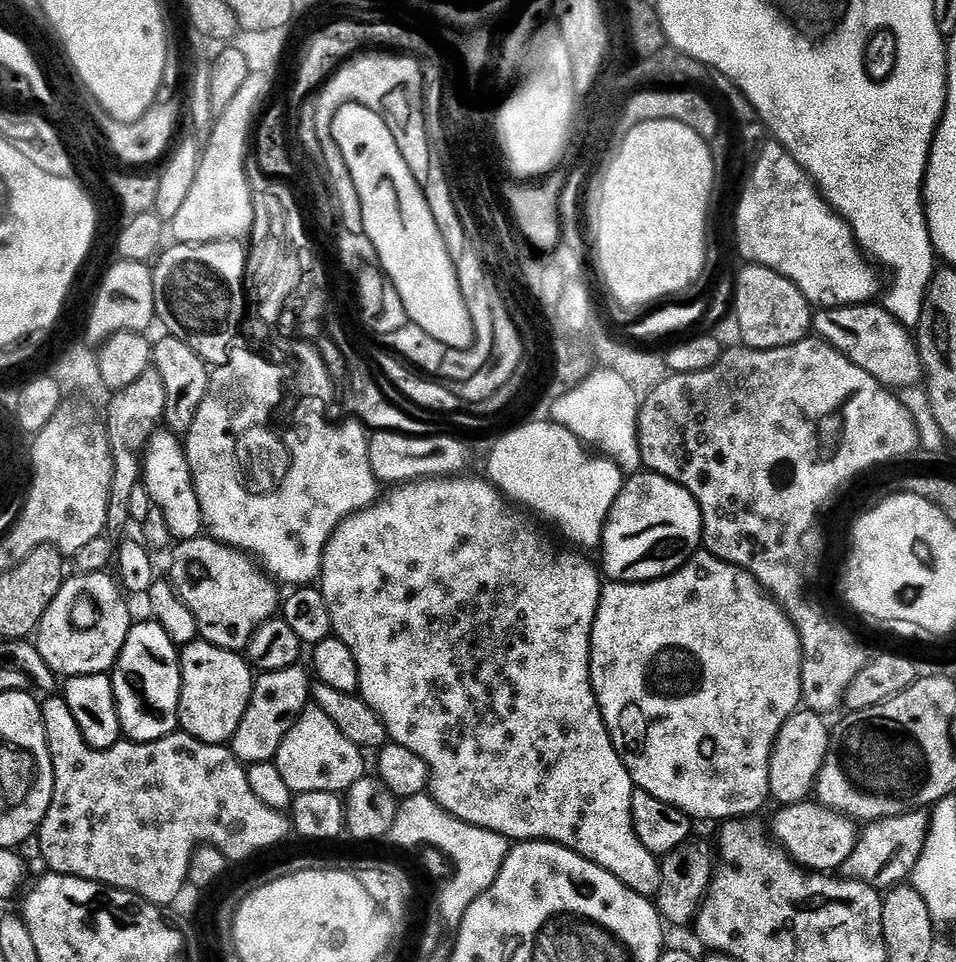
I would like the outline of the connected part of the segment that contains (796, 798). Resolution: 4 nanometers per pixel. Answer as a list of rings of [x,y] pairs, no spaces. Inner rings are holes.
[[[797,710],[782,726],[780,736],[772,747],[772,758],[768,763],[770,778],[768,790],[771,799],[777,800],[777,805],[801,804],[813,795],[816,779],[820,776],[828,753],[830,724],[824,720],[827,719],[821,713]]]

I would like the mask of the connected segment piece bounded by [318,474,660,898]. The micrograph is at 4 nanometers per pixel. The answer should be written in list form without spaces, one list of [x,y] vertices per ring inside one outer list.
[[[461,474],[447,478],[433,478],[431,480],[413,480],[410,484],[401,484],[393,487],[389,491],[392,492],[389,496],[381,495],[375,504],[371,504],[369,508],[363,508],[361,512],[352,513],[351,516],[346,517],[334,530],[334,534],[324,551],[324,561],[320,567],[320,575],[318,577],[318,587],[321,594],[326,598],[326,606],[330,606],[330,618],[332,619],[332,630],[335,639],[346,642],[346,646],[350,646],[350,654],[354,654],[354,662],[358,662],[358,682],[360,683],[358,694],[368,703],[370,710],[374,710],[374,714],[378,714],[378,718],[382,718],[382,722],[388,731],[389,741],[398,746],[406,746],[406,750],[412,751],[413,754],[418,754],[418,758],[422,758],[422,762],[426,762],[430,794],[445,810],[450,814],[454,814],[454,818],[462,818],[462,822],[470,822],[474,826],[485,828],[494,834],[504,836],[509,842],[549,840],[552,844],[561,844],[564,848],[574,850],[582,858],[593,860],[598,866],[602,866],[602,870],[614,874],[614,878],[618,878],[627,888],[634,890],[638,895],[649,898],[655,897],[660,885],[660,860],[650,850],[646,850],[646,846],[642,846],[642,842],[632,825],[632,794],[634,785],[630,774],[626,770],[626,766],[622,762],[622,758],[618,754],[618,750],[614,746],[614,742],[610,738],[608,727],[604,724],[600,707],[596,701],[596,695],[592,689],[592,675],[590,674],[592,627],[594,626],[596,611],[600,605],[601,573],[598,571],[597,565],[595,568],[586,557],[579,556],[579,554],[584,555],[579,551],[576,551],[577,553],[567,552],[564,548],[556,548],[554,541],[547,540],[540,533],[539,526],[535,524],[537,521],[535,519],[532,519],[533,521],[527,520],[523,516],[523,514],[525,515],[523,511],[509,506],[506,503],[504,493],[500,489],[495,488],[487,479],[481,478],[481,480],[475,480],[474,477],[468,475]]]

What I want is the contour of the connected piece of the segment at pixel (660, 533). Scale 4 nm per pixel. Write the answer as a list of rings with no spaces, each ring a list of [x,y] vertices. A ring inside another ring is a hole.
[[[641,470],[625,479],[624,488],[604,524],[603,575],[621,584],[661,580],[701,551],[703,538],[704,516],[694,497],[680,484],[657,472]]]

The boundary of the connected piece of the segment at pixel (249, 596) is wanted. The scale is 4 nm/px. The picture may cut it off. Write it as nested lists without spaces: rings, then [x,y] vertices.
[[[211,538],[181,540],[171,549],[172,576],[170,583],[176,593],[190,606],[194,618],[198,622],[199,639],[210,642],[219,648],[231,652],[243,653],[255,634],[265,622],[273,619],[282,608],[282,592],[277,581],[253,557],[230,547],[219,544]]]

